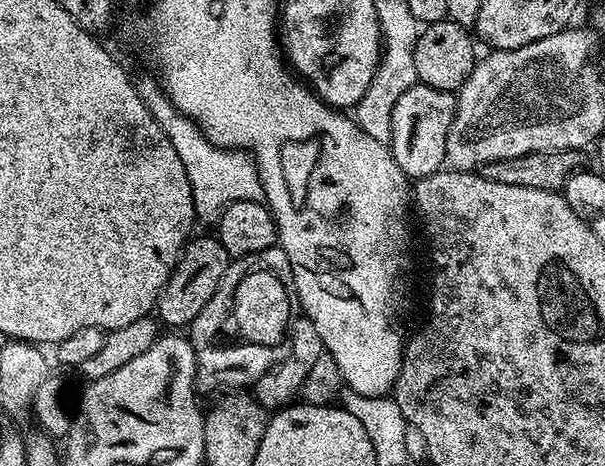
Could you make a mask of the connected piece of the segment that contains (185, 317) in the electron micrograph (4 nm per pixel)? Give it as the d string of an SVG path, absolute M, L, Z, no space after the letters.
M192 237L184 246L183 253L180 254L179 261L176 262L174 270L171 271L169 280L159 293L157 303L158 321L164 327L171 326L167 328L179 328L175 326L190 327L192 320L197 316L197 312L201 312L201 308L205 308L205 304L209 304L213 292L217 292L228 265L228 254L219 242L218 237Z

